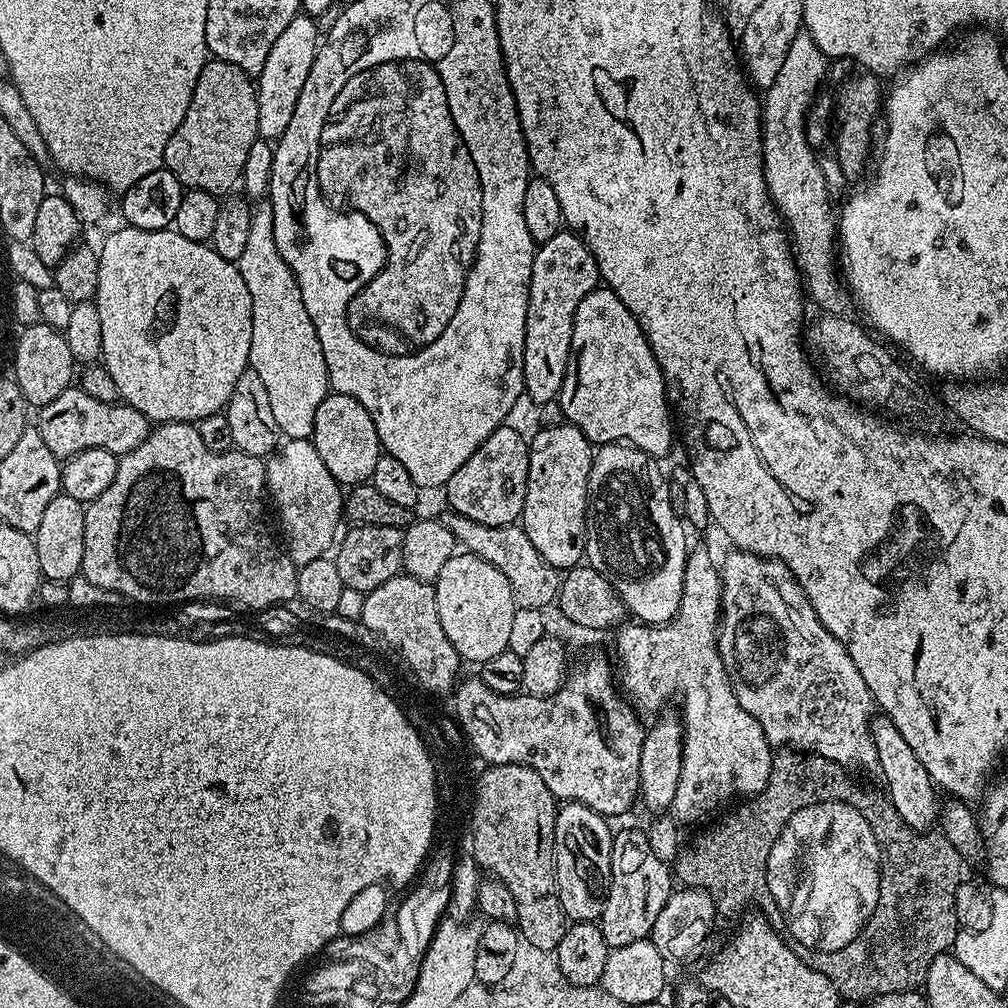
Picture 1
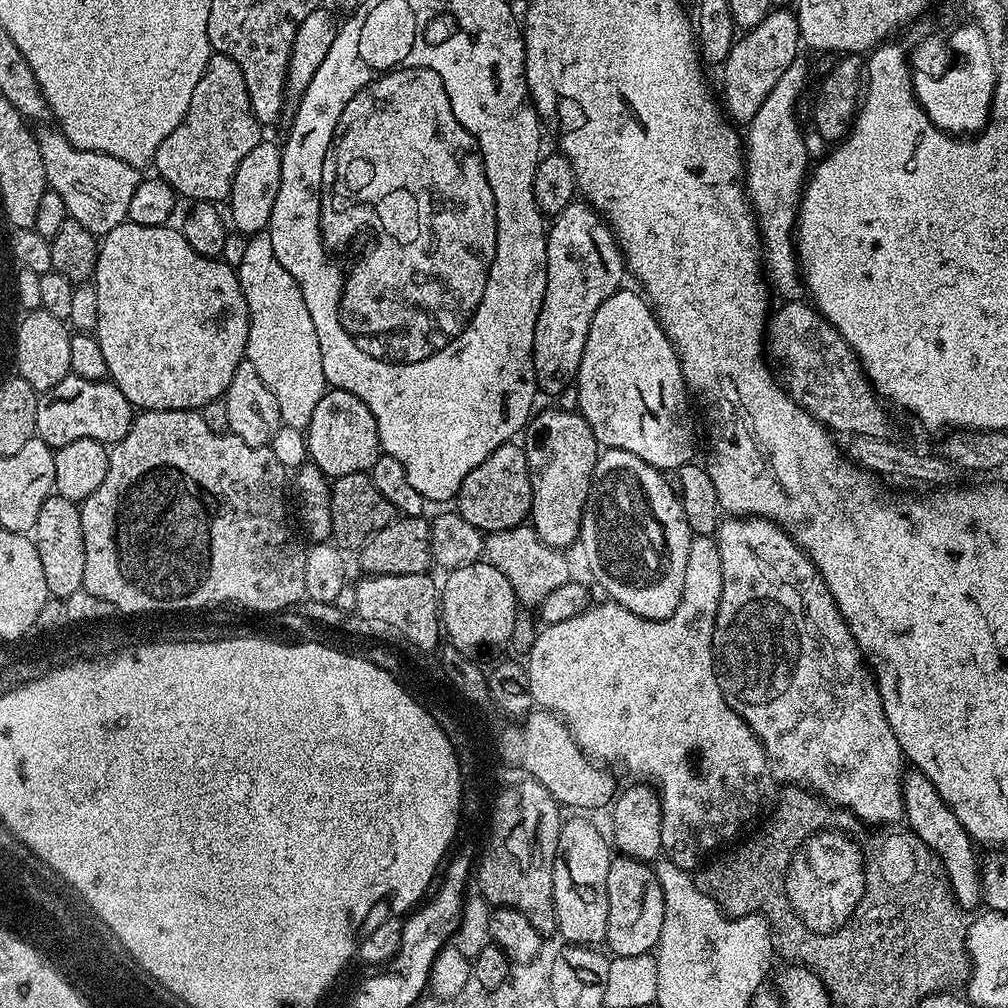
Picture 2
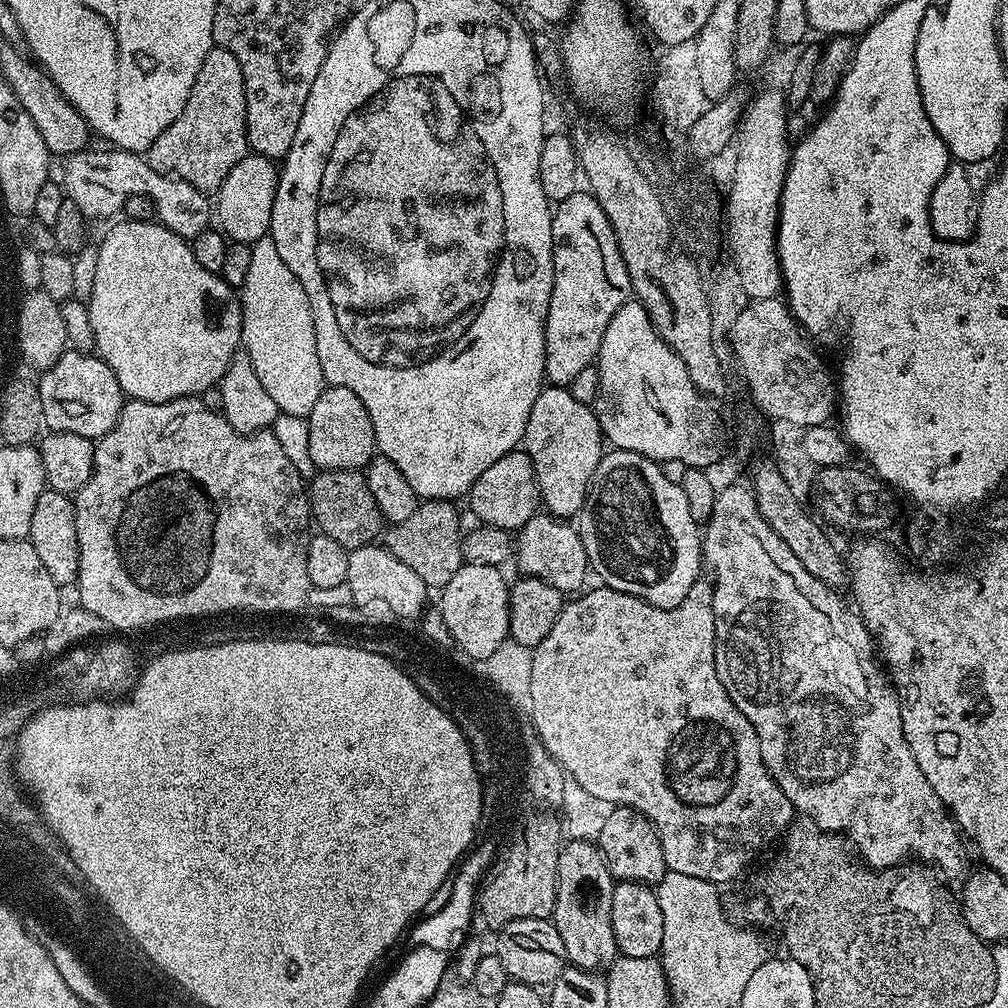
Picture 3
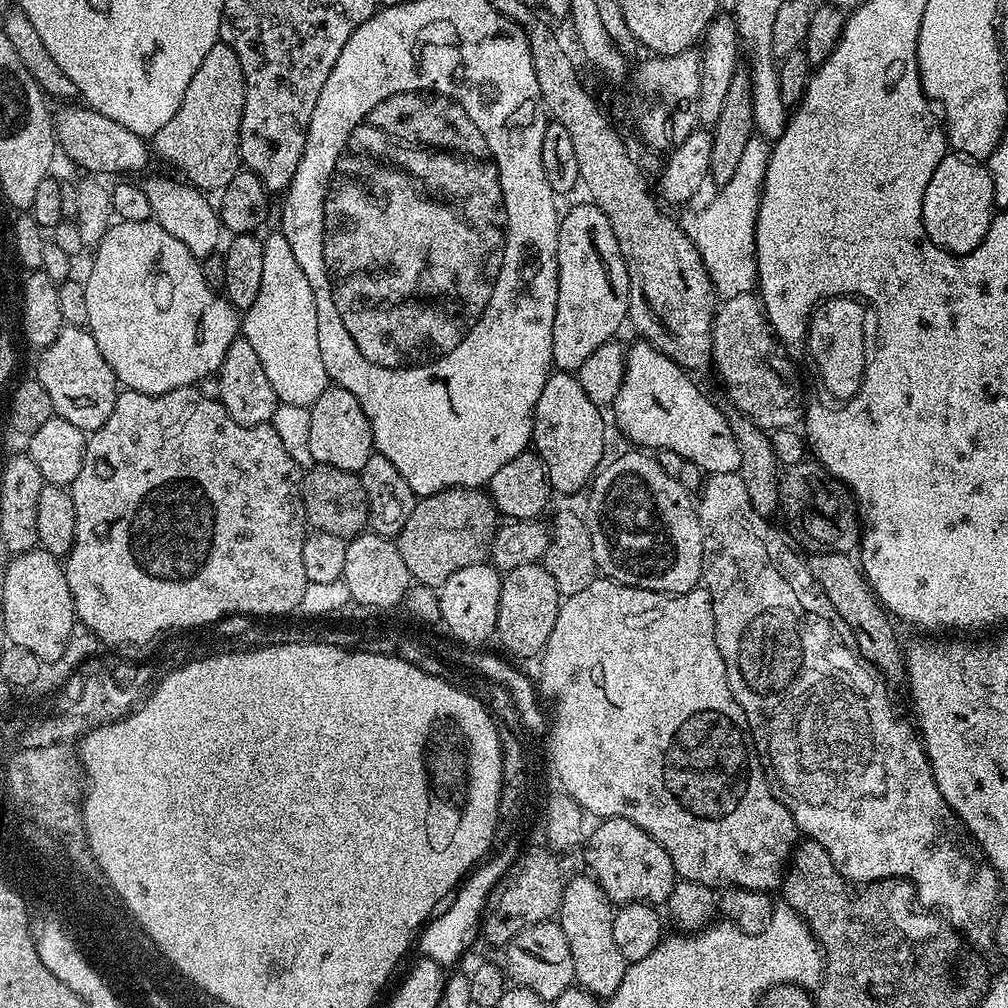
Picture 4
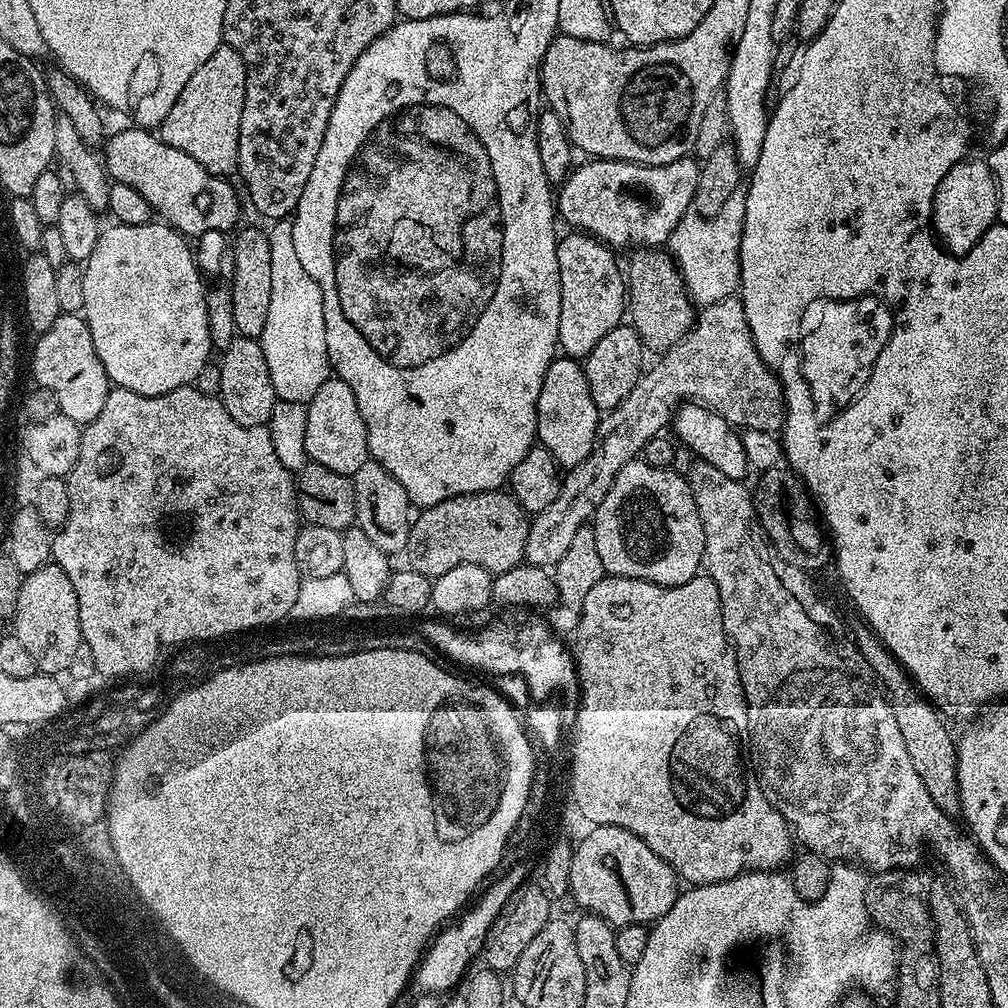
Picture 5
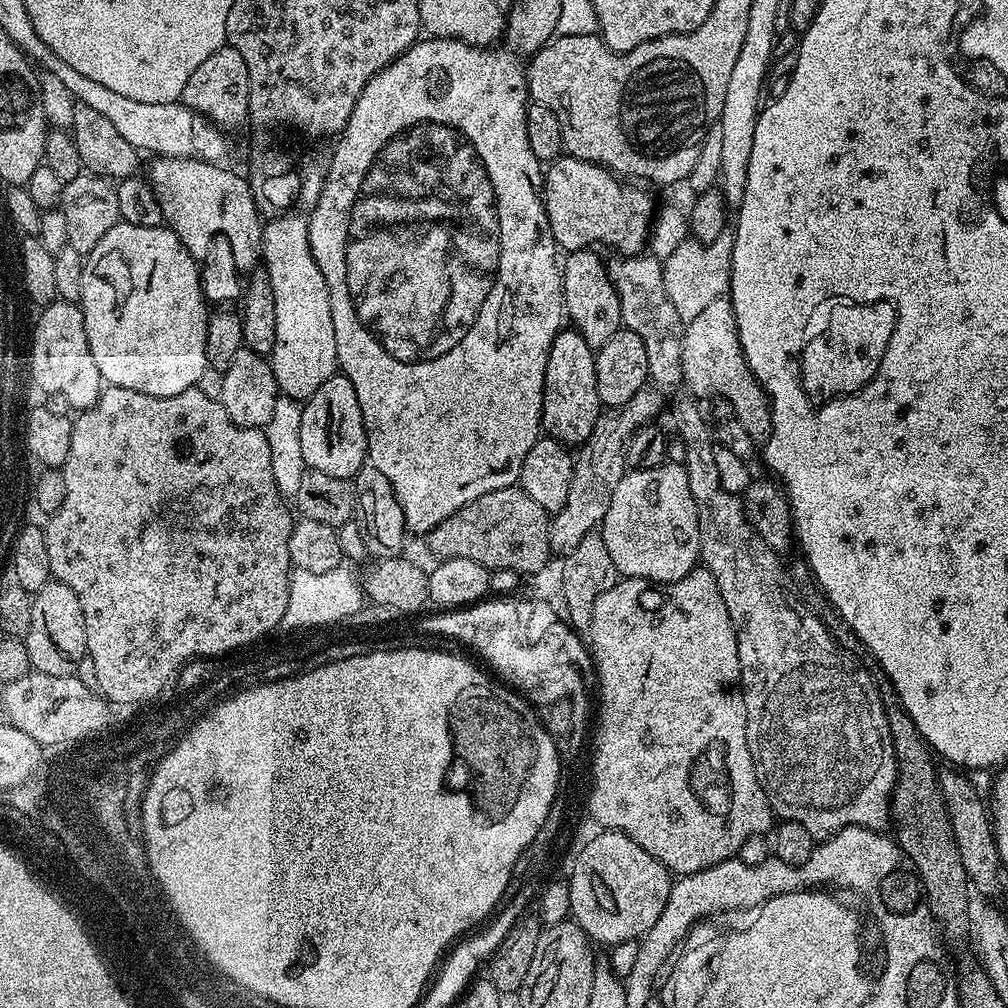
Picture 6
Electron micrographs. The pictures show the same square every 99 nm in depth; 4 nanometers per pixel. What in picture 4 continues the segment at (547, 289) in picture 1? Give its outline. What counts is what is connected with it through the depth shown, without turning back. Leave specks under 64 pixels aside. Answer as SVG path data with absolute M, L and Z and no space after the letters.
M576 204L561 215L556 230L558 306L554 310L552 363L559 371L576 374L586 358L611 341L628 320L630 282L618 238L598 205Z

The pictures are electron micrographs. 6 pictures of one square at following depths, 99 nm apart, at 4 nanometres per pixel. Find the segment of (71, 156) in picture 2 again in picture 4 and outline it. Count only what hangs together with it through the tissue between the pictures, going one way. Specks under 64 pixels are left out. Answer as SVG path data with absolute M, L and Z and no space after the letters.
M154 176L146 182L141 183L141 188L151 202L152 217L156 224L162 226L162 230L169 231L178 242L182 242L197 259L203 260L205 257L213 255L217 251L217 244L222 235L222 225L215 205L210 204L211 200L201 189L196 189L192 185L180 181L170 180L160 176Z

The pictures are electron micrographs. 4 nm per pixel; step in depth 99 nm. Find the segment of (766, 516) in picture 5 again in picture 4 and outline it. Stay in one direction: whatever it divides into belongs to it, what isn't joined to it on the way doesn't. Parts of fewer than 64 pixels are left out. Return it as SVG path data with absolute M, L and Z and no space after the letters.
M805 458L799 464L790 464L783 469L780 477L779 511L782 516L784 512L784 520L788 523L787 535L801 549L809 548L809 553L852 554L860 547L862 517L852 489L846 488L837 476L831 476L815 459Z

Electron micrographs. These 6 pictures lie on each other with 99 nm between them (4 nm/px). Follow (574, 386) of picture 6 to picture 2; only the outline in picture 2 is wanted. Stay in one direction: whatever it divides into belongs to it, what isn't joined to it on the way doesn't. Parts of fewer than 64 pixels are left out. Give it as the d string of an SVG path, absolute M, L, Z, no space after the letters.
M550 406L545 412L539 412L529 419L522 433L522 447L532 487L530 526L546 546L568 550L580 539L580 523L588 501L590 482L602 449L596 443L594 430L590 430L579 411L567 412Z

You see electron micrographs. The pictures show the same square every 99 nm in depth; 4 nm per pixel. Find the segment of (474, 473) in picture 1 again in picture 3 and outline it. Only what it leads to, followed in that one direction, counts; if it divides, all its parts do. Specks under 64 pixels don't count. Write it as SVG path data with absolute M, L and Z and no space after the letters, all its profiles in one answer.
M517 450L506 454L498 458L498 462L494 462L494 466L489 466L483 474L478 474L474 486L467 494L466 503L480 524L498 526L511 533L526 526L526 522L537 516L541 507L538 482L528 453Z

